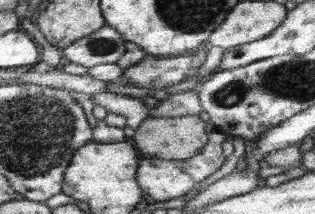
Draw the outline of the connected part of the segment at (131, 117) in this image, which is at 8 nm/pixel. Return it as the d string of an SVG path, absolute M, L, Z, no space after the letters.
M104 93L102 95L90 96L92 104L95 106L106 106L110 113L114 112L124 116L127 126L138 129L145 119L150 117L150 108L146 106L144 100L132 98L132 96L122 96L122 94Z

